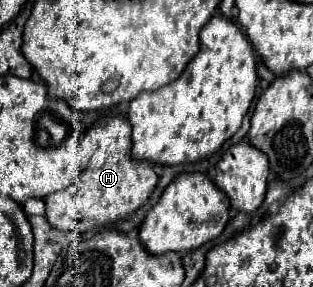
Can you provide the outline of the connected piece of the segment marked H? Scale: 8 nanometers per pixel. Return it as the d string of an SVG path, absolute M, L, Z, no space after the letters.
M103 117L81 139L83 165L79 177L65 189L45 199L47 221L61 231L89 231L93 227L125 219L151 197L157 175L149 163L137 163L131 157L131 127L123 117Z

